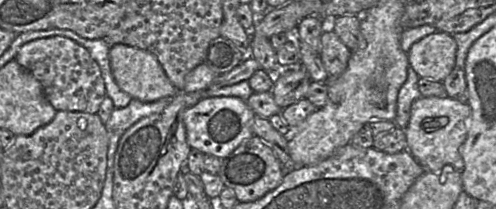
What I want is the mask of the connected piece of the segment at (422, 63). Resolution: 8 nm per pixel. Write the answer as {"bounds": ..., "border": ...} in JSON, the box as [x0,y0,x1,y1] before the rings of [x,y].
{"bounds":[408,32,457,82],"border":[[[434,32],[415,42],[408,51],[408,61],[419,77],[443,82],[456,67],[457,44],[451,34]]]}

